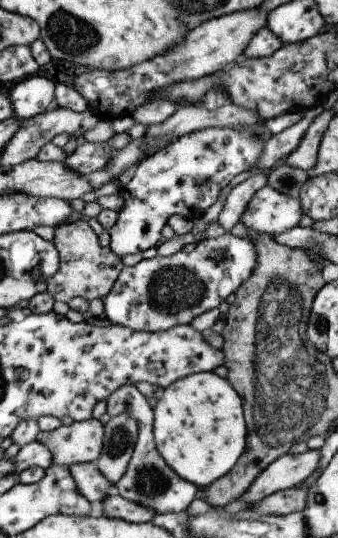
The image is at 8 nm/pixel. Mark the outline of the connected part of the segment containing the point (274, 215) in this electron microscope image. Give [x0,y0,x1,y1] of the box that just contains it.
[239,185,302,236]

